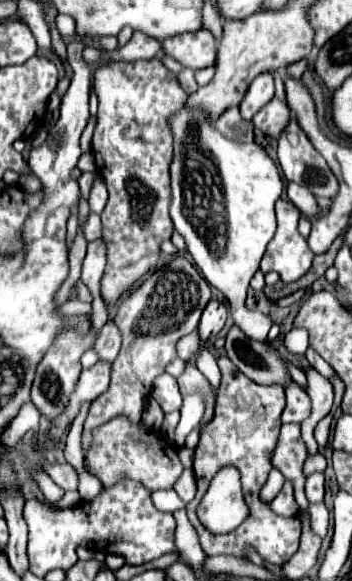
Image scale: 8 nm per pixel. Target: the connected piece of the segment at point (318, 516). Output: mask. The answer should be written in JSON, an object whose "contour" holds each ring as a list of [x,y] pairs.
{"contour":[[[316,504],[316,506],[308,506],[310,512],[310,528],[316,536],[324,538],[328,534],[328,510],[324,504]]]}

